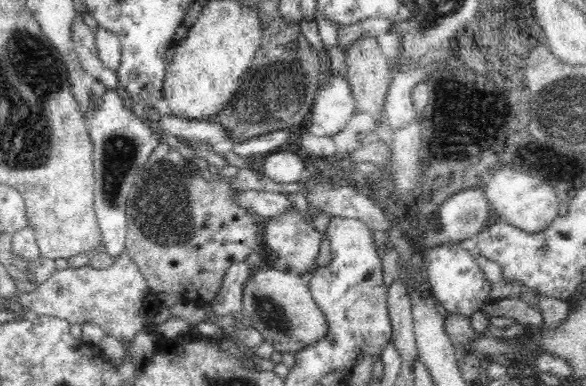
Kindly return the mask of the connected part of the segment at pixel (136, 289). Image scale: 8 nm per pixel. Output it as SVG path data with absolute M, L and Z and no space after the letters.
M126 252L120 255L121 258L108 268L95 269L87 264L85 267L55 270L34 291L17 291L17 301L35 316L59 317L79 325L91 322L99 326L106 336L131 343L139 331L154 329L153 317L163 305L157 293L148 286L139 266Z

